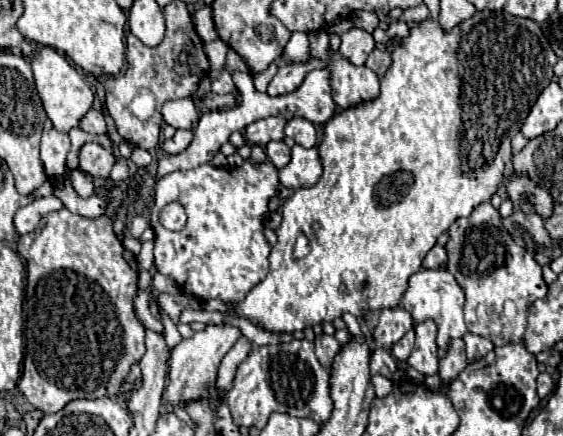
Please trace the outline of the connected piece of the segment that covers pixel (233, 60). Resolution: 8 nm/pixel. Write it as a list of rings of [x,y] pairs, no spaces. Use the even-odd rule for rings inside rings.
[[[229,49],[227,51],[227,63],[225,63],[225,69],[229,71],[229,73],[235,73],[235,71],[249,71],[247,69],[247,63],[233,51],[233,49]]]

